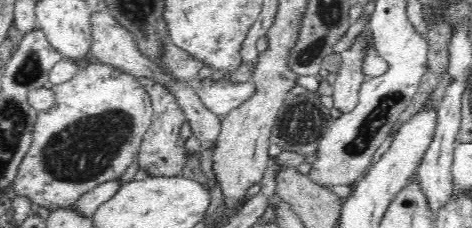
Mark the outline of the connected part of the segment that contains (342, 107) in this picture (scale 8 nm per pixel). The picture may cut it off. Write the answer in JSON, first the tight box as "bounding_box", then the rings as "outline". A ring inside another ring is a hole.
{"bounding_box":[331,35,369,115],"outline":[[[357,35],[352,45],[341,52],[341,68],[337,72],[335,81],[331,83],[333,95],[333,109],[341,115],[349,113],[356,108],[359,101],[359,91],[365,77],[360,70],[360,61],[363,59],[363,47],[369,45],[369,35]],[[367,39],[367,41],[365,41]]]}

